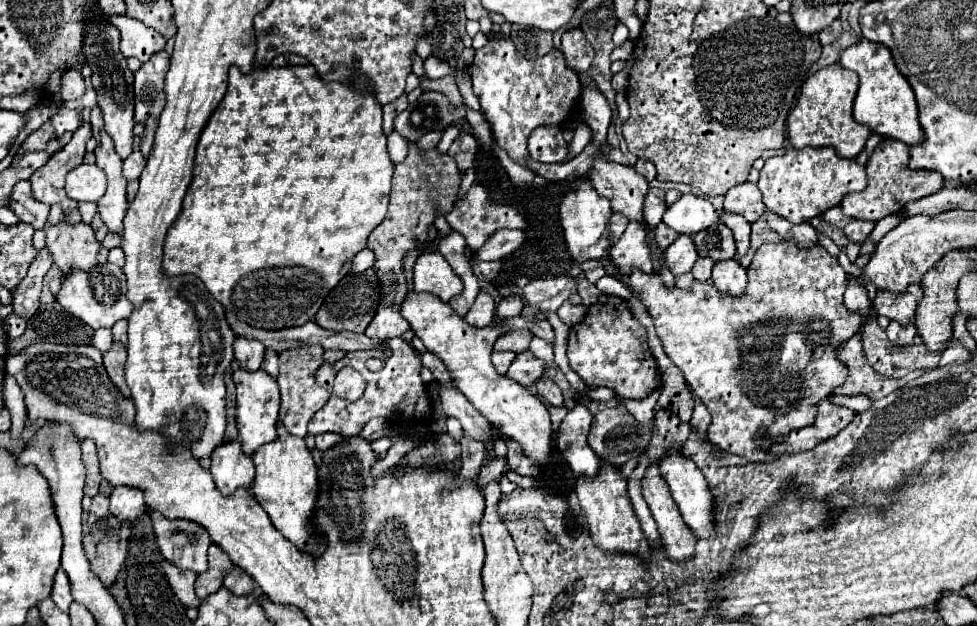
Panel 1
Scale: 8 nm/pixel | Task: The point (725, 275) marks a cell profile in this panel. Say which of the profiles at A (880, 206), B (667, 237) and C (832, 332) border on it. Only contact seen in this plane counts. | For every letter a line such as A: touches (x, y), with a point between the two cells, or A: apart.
A: apart
B: apart
C: touches (729, 294)

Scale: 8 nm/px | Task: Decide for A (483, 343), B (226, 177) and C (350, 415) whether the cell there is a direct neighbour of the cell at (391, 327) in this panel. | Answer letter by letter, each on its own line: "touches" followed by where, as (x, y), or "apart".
A: touches (404, 315)
B: touches (386, 207)
C: touches (390, 337)

